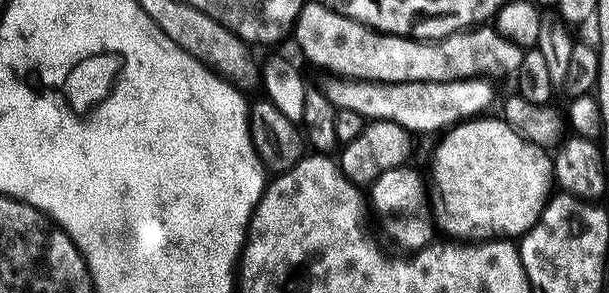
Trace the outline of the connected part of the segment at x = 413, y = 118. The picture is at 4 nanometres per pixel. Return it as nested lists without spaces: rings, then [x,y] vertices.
[[[486,79],[452,80],[443,82],[383,83],[381,81],[356,80],[341,82],[337,90],[326,91],[333,104],[346,106],[363,114],[367,120],[389,120],[417,134],[417,131],[442,131],[457,123],[478,117],[485,111],[481,104],[485,100],[495,100],[490,84]]]

